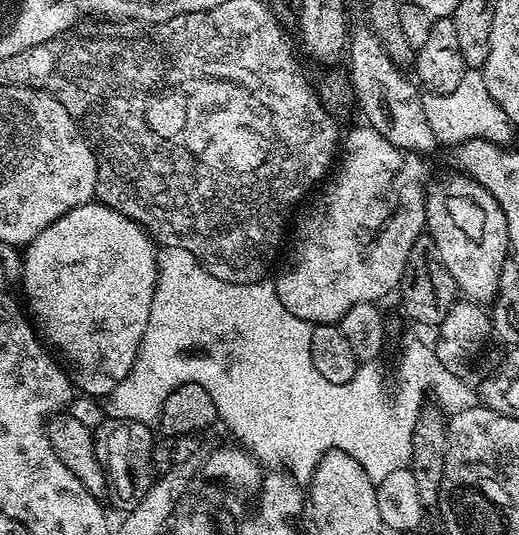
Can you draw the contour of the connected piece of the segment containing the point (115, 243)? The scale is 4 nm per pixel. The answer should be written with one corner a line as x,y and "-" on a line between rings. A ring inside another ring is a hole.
91,200
85,202
83,206
72,208
64,216
60,216
55,222
48,224
48,228
44,228
44,232
40,232
40,236
36,236
31,242
26,243
21,260
20,277
22,277
22,290
26,293
24,306
32,319
33,325
36,327
37,333
40,335
41,341
61,359
72,379
73,385
81,393
83,390
84,393
91,394
94,398
105,399
128,376
129,370
133,368
134,361
138,357
138,349
141,346
141,338
148,328
152,296
158,279
158,250
154,239
142,227
136,225
131,218
124,217
120,212
102,205
97,200

